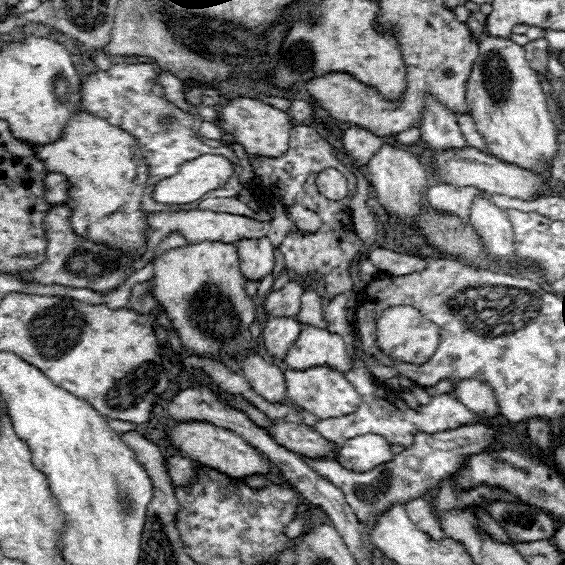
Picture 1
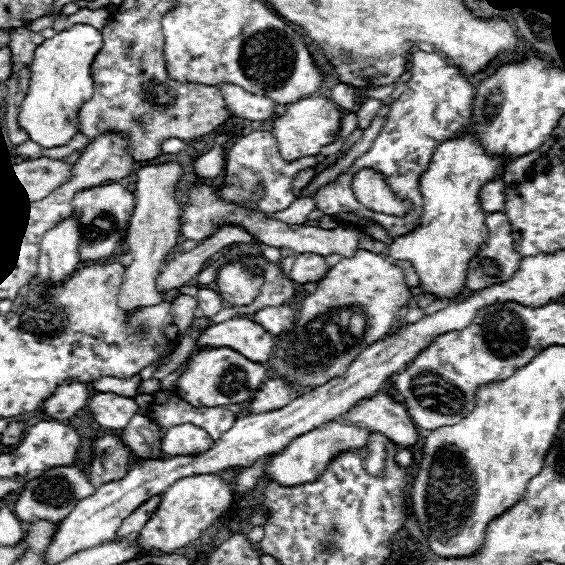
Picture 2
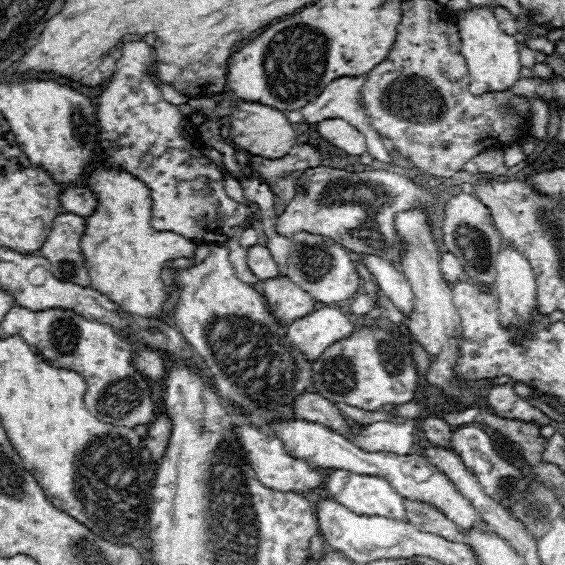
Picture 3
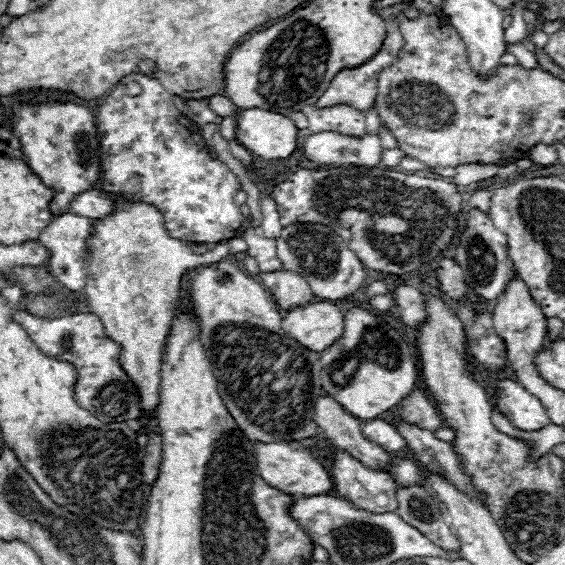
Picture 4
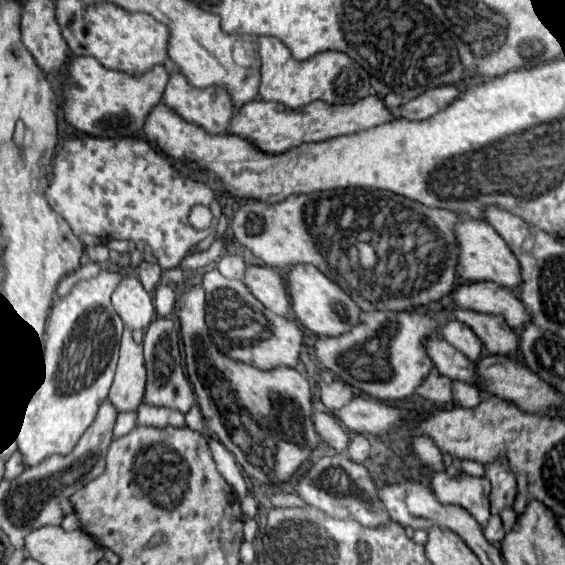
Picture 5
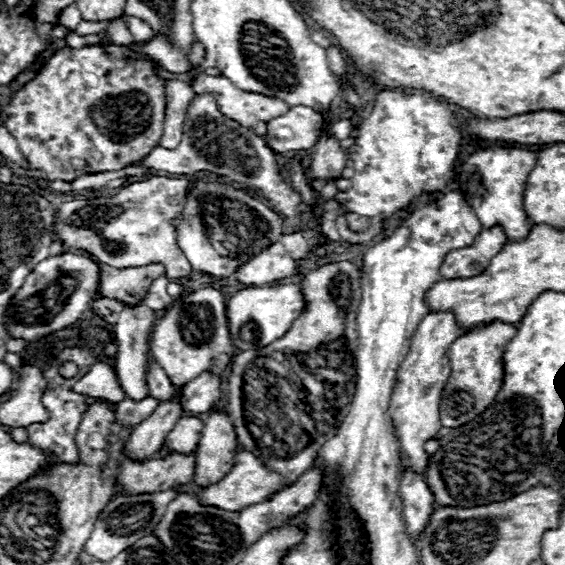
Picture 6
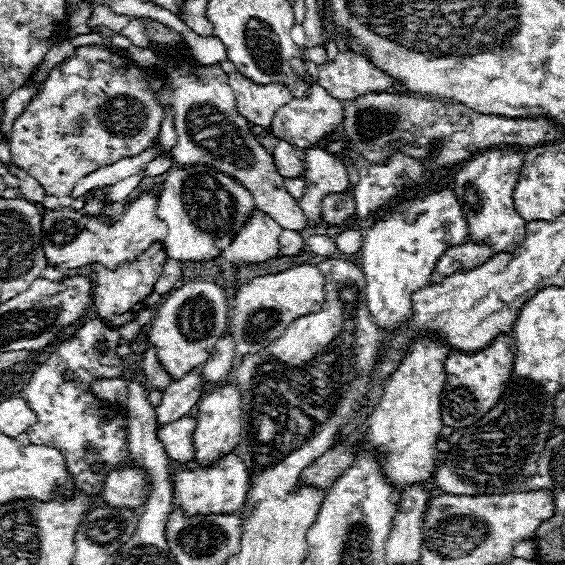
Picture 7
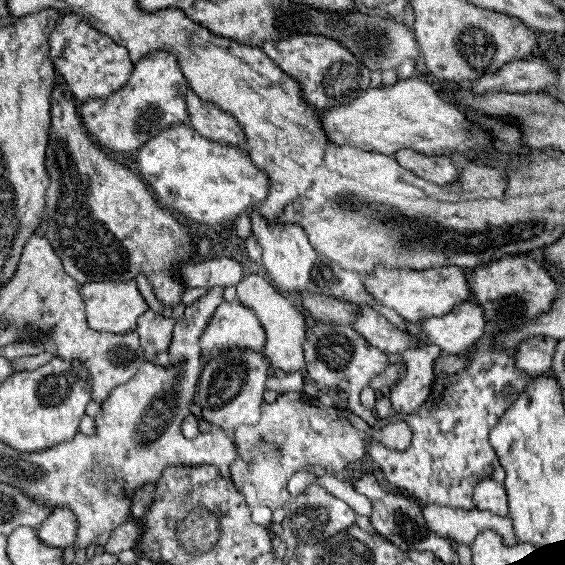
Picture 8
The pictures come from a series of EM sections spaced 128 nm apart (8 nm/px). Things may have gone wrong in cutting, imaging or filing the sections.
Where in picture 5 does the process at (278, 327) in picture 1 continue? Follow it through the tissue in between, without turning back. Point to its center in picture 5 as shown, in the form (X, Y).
(266, 283)

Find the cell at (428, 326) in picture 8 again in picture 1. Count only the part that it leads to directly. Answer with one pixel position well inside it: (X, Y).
(358, 454)

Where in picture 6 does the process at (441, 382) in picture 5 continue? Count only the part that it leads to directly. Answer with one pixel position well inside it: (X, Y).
(158, 385)

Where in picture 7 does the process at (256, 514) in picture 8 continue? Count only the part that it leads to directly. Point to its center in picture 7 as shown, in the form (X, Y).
(216, 135)

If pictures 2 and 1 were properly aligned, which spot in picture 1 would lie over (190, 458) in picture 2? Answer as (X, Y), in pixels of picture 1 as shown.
(371, 465)

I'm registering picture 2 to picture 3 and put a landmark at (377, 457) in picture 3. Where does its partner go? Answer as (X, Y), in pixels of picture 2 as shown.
(187, 457)

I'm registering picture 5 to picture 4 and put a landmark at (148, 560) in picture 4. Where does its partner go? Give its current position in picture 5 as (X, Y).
(510, 78)

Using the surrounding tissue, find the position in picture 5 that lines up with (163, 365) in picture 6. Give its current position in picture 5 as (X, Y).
(404, 384)

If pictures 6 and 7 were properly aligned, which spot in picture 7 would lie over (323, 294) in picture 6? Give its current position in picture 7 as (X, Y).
(326, 287)

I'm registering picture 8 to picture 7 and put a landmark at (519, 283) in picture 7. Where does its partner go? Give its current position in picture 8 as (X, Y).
(201, 47)

